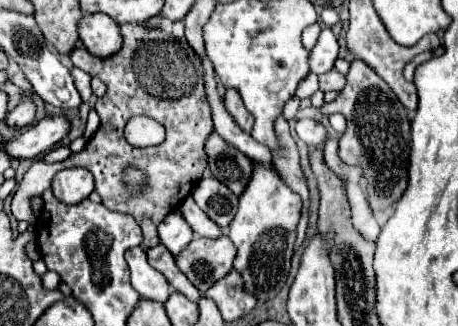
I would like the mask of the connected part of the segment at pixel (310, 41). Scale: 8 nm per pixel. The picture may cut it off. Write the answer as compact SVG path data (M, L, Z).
M311 24L311 26L307 26L307 28L303 30L303 34L301 34L301 44L303 44L307 50L311 50L311 48L315 46L317 38L319 38L319 32L321 32L321 24Z

